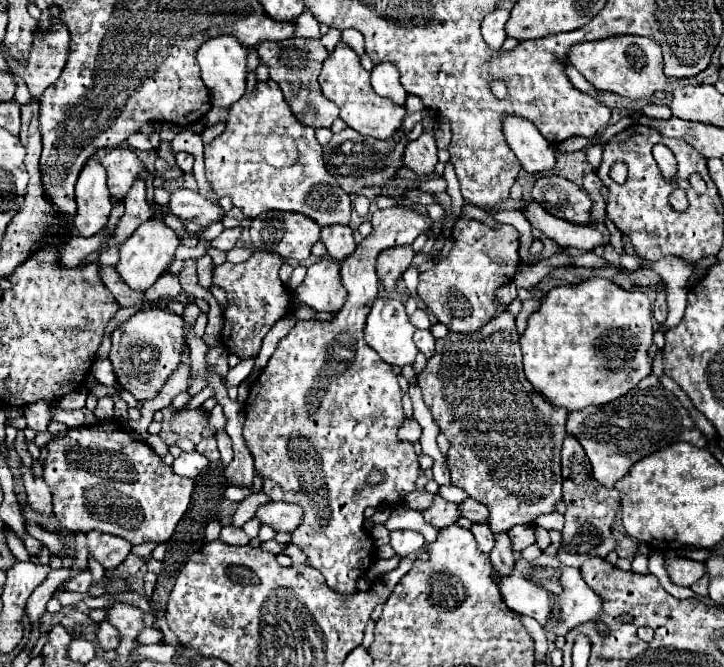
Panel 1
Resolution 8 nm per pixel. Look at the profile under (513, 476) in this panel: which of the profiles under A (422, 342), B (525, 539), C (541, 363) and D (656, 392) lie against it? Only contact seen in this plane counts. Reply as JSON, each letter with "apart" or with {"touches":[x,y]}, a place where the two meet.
{"A":{"touches":[434,349]},"B":{"touches":[521,524]},"C":{"touches":[531,383]},"D":{"touches":[565,424]}}

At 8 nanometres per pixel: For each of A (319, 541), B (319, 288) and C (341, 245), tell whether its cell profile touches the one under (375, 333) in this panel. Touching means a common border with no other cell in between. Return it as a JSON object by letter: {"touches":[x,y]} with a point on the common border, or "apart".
{"A":{"touches":[367,341]},"B":"apart","C":"apart"}

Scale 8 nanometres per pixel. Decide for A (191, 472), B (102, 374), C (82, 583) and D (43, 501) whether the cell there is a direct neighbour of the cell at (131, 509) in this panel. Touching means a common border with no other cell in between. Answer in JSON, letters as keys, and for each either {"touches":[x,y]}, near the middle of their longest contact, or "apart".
{"A":{"touches":[179,475]},"B":"apart","C":"apart","D":{"touches":[50,493]}}

